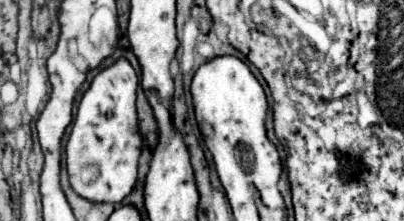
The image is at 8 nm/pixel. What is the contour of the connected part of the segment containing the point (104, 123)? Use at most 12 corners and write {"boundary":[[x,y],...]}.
{"boundary":[[119,59],[81,97],[73,191],[119,203],[137,181],[139,79]]}

